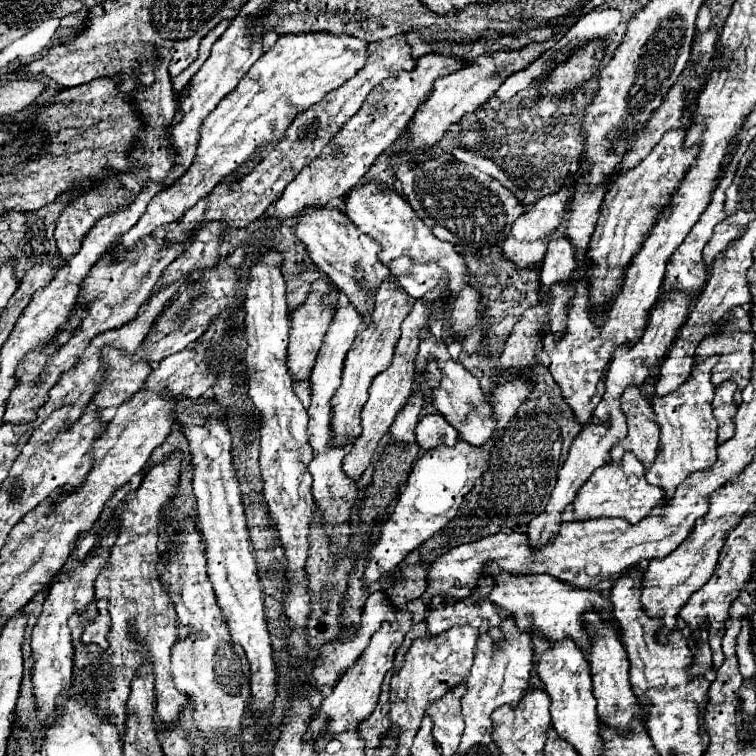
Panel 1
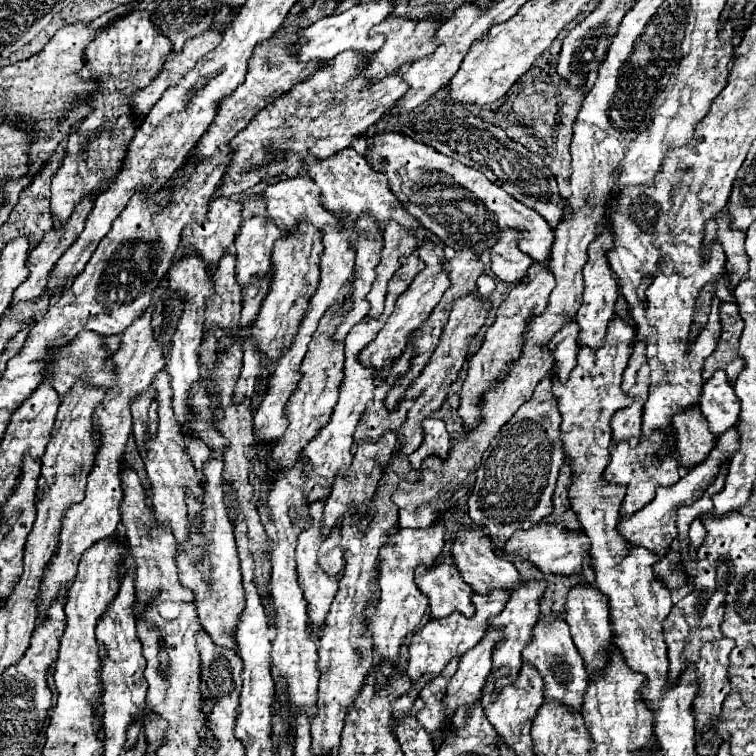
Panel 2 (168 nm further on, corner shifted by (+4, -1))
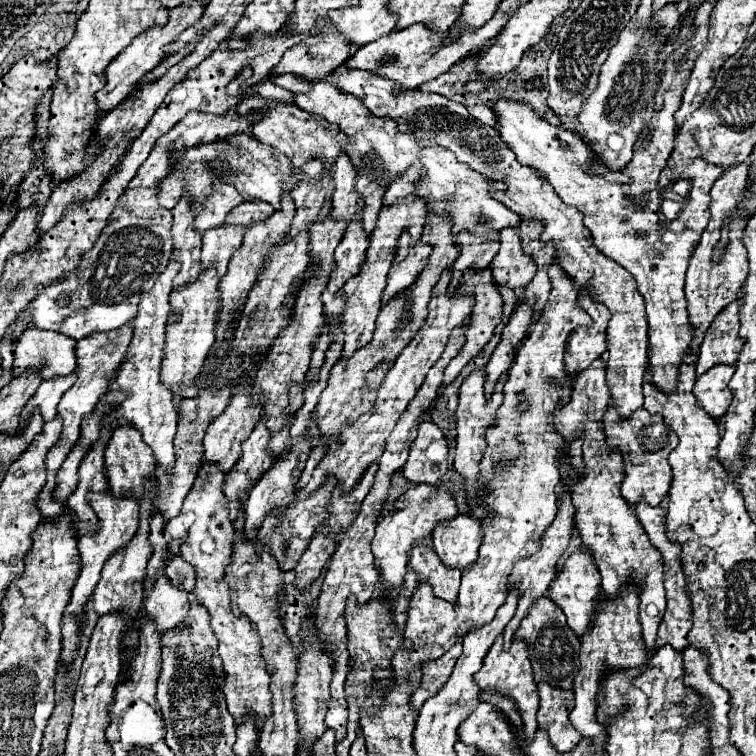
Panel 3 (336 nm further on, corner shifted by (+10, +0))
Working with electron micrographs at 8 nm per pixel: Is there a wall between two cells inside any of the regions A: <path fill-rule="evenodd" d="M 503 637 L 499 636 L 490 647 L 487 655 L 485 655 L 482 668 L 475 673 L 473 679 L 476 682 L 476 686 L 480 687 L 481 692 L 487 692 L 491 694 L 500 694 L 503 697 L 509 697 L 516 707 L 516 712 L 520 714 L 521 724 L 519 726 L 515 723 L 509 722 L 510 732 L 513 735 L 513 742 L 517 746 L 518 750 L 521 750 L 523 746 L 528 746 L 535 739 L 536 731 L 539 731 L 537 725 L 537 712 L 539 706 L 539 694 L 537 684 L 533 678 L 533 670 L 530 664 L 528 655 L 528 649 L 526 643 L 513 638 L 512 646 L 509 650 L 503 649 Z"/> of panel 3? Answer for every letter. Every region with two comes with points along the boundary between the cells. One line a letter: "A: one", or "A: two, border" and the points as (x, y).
A: one

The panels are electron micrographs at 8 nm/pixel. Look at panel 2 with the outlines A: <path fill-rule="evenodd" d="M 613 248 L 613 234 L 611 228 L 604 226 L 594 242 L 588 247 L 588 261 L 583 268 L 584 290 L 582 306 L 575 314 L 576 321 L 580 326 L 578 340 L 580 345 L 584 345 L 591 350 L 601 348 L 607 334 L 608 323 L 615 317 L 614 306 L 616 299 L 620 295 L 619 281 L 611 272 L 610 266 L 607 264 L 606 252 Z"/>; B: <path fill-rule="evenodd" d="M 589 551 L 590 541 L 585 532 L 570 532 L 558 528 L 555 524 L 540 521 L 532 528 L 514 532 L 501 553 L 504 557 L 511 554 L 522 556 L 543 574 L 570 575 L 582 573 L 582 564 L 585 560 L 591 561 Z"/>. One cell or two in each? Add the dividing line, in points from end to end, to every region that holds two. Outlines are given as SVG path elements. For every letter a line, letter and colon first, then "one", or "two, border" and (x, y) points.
A: one
B: one

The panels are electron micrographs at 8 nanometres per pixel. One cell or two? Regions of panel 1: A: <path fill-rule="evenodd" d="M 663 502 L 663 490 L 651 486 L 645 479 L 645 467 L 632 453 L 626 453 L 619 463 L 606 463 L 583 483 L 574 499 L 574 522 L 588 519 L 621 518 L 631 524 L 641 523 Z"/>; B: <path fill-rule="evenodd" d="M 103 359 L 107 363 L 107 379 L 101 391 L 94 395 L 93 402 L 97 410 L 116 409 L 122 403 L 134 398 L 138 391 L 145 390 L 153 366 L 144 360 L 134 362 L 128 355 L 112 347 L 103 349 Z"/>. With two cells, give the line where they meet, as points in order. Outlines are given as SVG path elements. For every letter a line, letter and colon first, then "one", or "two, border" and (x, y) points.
A: one
B: one

